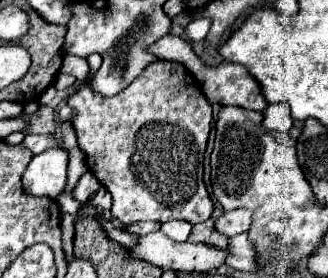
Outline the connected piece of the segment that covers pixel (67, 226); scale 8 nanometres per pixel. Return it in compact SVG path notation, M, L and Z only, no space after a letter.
M65 216L67 220L61 222L61 230L63 230L63 252L65 252L65 260L69 262L69 258L73 256L73 216Z

